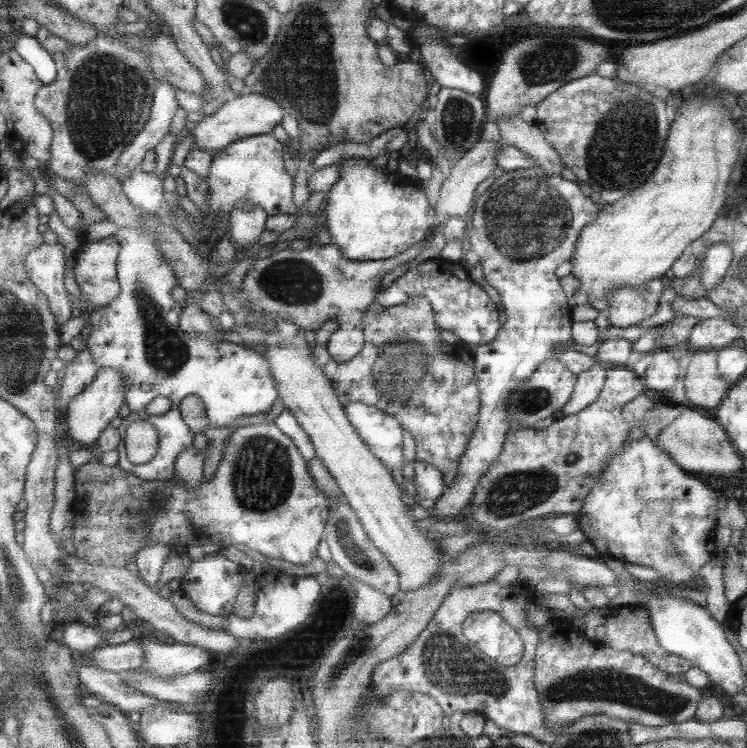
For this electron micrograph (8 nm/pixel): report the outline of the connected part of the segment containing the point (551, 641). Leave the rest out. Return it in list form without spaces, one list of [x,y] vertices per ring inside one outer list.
[[[550,609],[551,622],[546,626],[538,627],[540,636],[536,646],[533,676],[538,699],[542,704],[542,712],[546,716],[550,730],[556,730],[586,715],[608,715],[631,724],[648,727],[686,722],[693,718],[698,702],[704,698],[699,688],[694,688],[687,682],[678,681],[678,678],[656,668],[642,655],[633,655],[630,651],[618,652],[588,639],[571,624],[571,620],[556,619],[555,613],[557,612]]]

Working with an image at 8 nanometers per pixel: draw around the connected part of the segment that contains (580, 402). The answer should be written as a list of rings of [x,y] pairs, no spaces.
[[[598,362],[590,370],[578,374],[573,393],[561,411],[564,414],[574,414],[594,402],[604,386],[606,375],[607,366]]]

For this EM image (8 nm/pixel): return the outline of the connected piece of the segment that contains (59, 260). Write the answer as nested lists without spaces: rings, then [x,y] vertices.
[[[58,241],[56,244],[42,244],[32,250],[27,259],[31,280],[48,296],[60,326],[64,326],[74,316],[74,306],[66,288],[66,262],[65,247]]]

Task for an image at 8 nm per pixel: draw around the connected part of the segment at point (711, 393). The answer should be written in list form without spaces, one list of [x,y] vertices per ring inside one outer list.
[[[698,350],[684,375],[685,398],[691,408],[718,406],[731,387],[718,371],[716,350]]]

